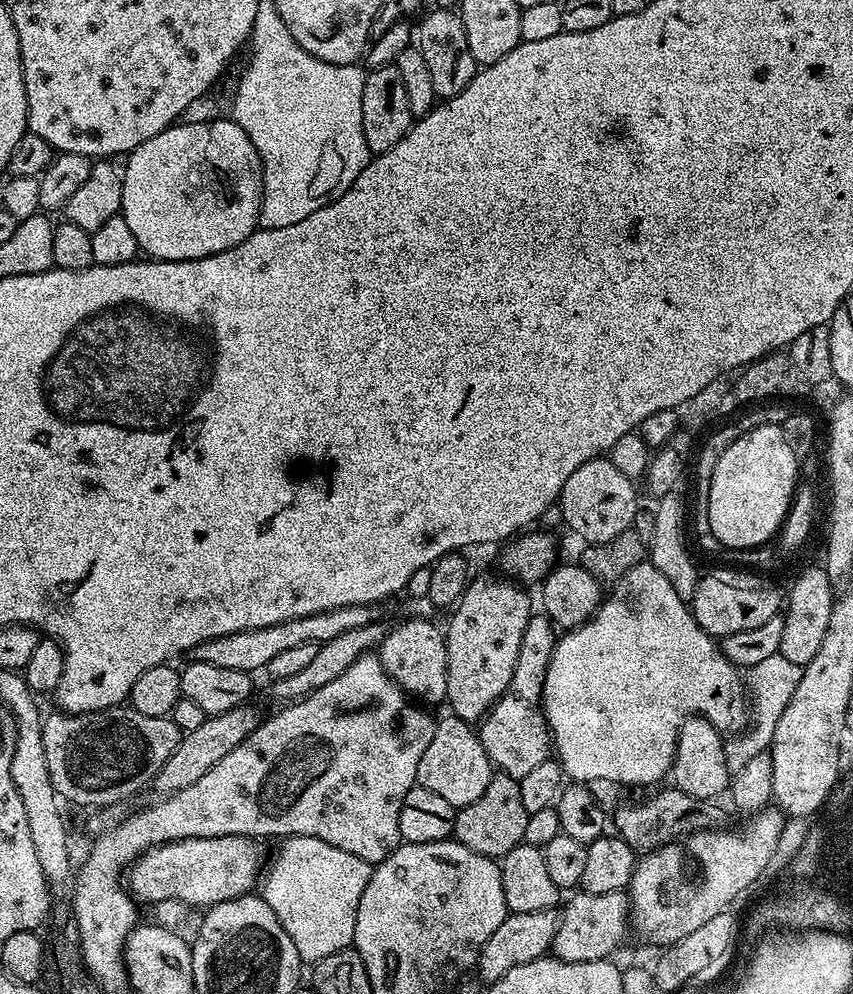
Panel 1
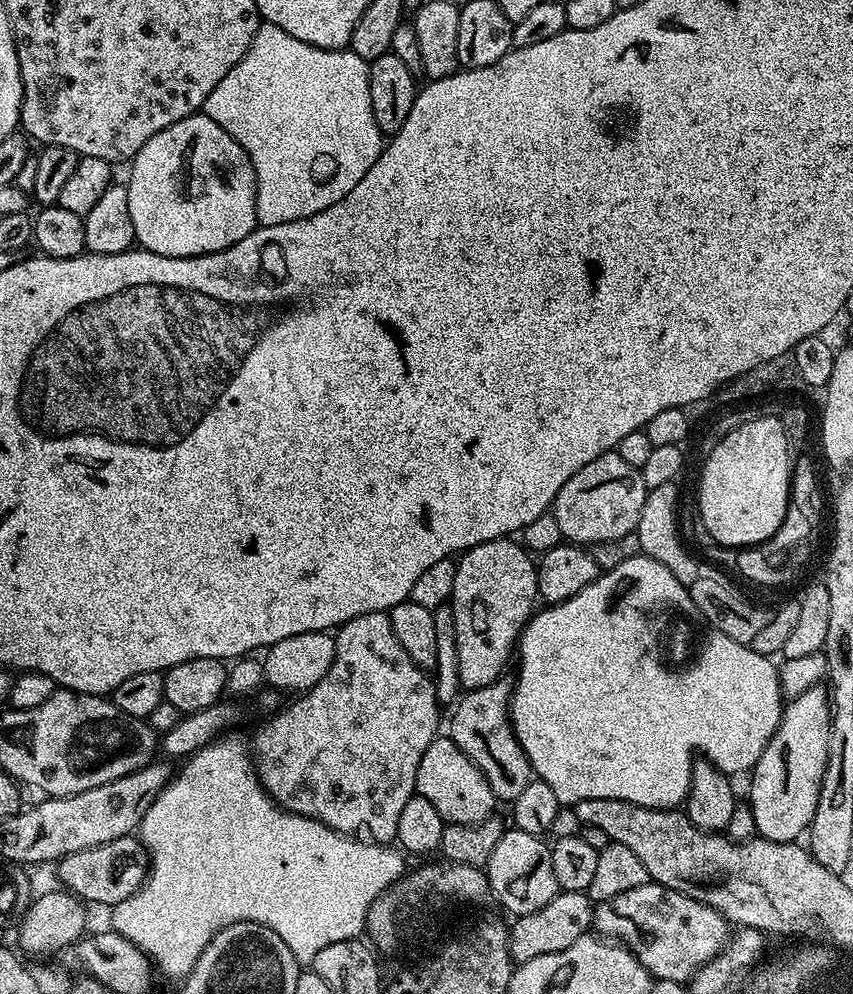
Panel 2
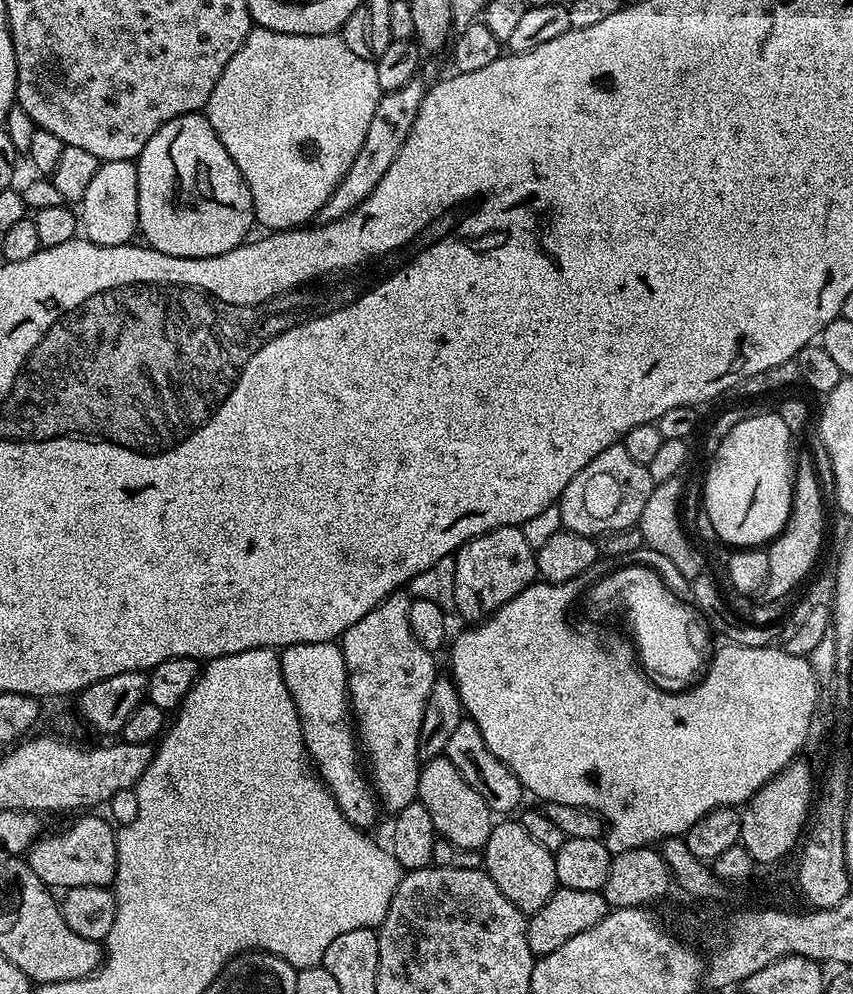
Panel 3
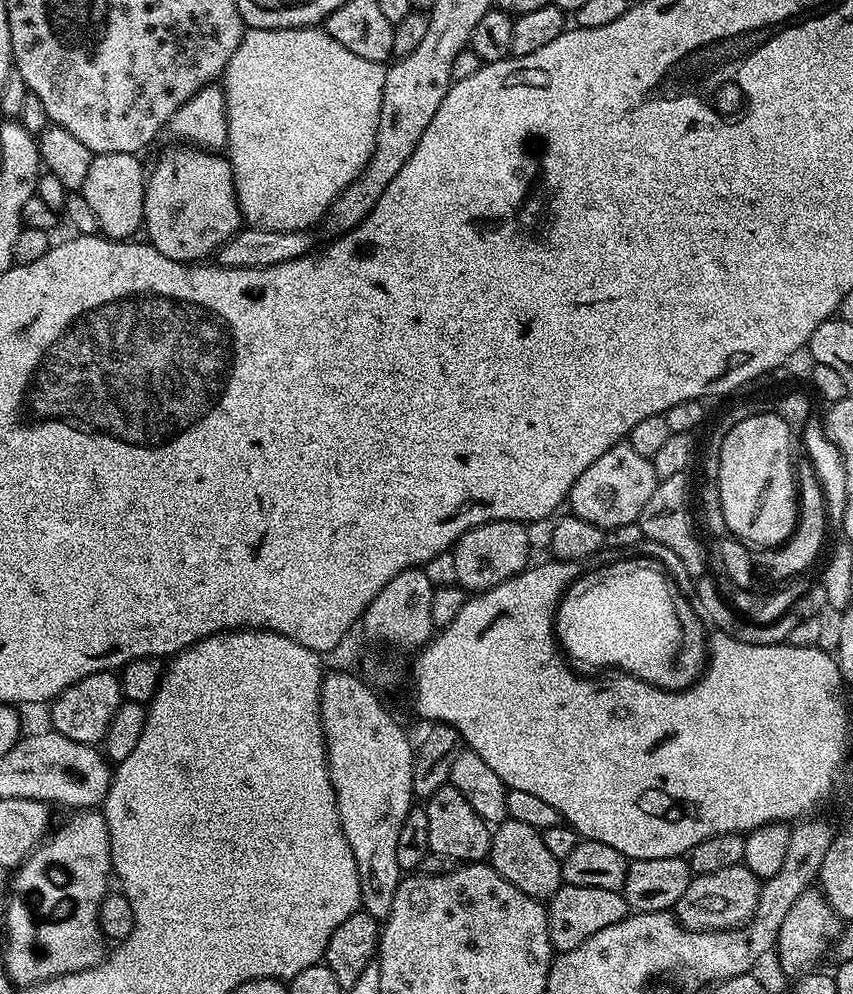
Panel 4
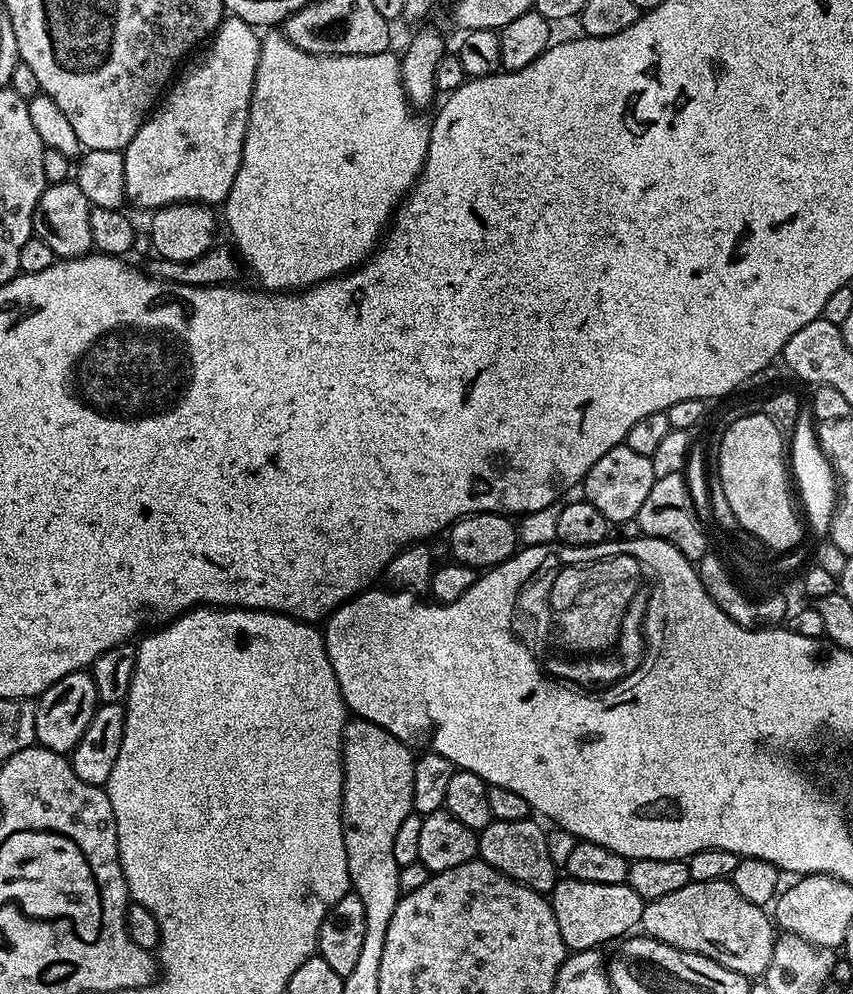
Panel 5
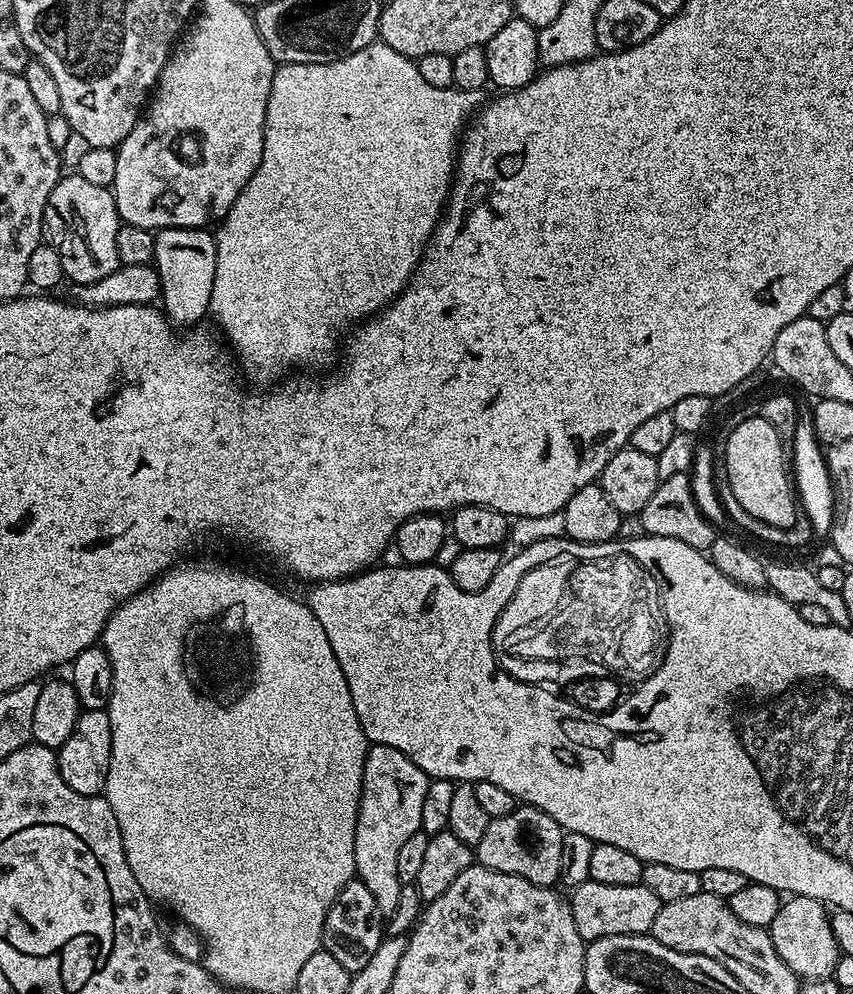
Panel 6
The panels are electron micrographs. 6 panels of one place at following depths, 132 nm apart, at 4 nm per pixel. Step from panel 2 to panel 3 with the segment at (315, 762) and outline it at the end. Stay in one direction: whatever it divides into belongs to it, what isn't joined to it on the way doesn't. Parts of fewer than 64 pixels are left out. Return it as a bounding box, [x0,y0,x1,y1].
[339,590,438,814]

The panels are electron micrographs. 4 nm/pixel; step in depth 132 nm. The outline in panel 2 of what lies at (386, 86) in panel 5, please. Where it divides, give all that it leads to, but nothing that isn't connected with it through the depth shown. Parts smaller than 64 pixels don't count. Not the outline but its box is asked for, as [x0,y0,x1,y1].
[202,22,386,227]

